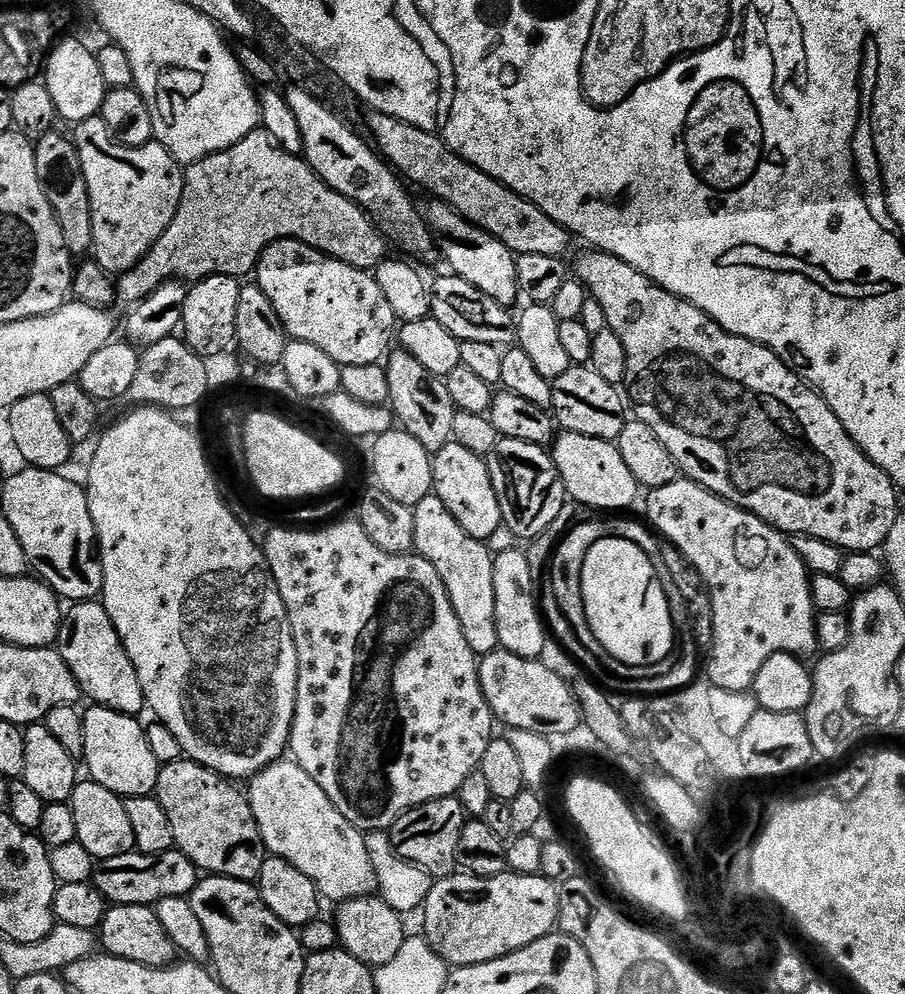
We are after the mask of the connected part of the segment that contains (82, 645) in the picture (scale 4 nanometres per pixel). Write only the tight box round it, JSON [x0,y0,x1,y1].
[58,600,146,717]

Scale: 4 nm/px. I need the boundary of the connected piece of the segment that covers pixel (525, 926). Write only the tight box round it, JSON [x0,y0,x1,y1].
[422,870,560,966]

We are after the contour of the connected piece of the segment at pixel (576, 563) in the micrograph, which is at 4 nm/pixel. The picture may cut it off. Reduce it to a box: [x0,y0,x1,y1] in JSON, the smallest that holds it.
[552,520,632,653]

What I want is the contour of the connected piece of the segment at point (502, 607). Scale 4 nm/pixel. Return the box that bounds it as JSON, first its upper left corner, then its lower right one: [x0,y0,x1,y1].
[494,547,550,660]

